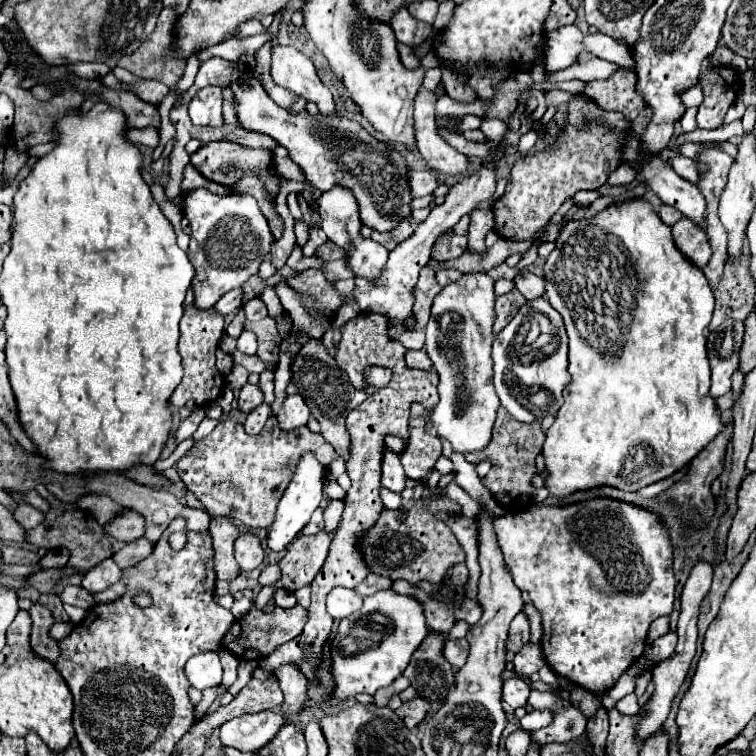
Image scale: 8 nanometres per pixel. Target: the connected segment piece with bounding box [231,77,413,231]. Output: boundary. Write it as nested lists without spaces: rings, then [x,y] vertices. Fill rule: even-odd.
[[[255,77],[237,79],[231,85],[231,91],[239,125],[255,133],[269,135],[281,147],[285,147],[293,163],[297,163],[303,171],[305,181],[315,189],[323,193],[337,185],[349,189],[357,199],[363,225],[371,227],[373,231],[391,231],[403,219],[413,221],[409,205],[413,195],[409,187],[407,161],[389,143],[375,139],[357,121],[347,117],[327,117],[321,113],[309,115],[307,111],[291,113],[279,107]]]

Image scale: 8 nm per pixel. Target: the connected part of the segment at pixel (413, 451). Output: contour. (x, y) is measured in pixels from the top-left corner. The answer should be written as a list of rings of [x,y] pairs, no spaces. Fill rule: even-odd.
[[[417,403],[411,407],[411,437],[407,441],[407,449],[401,453],[401,463],[407,477],[415,481],[425,479],[441,455],[441,439],[437,435],[427,435],[425,431],[431,411],[433,409],[425,409]]]

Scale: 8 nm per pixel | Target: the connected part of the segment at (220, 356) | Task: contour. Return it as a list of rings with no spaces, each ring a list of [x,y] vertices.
[[[220,347],[217,348],[215,355],[218,371],[224,376],[228,375],[234,366],[231,355],[223,352]]]

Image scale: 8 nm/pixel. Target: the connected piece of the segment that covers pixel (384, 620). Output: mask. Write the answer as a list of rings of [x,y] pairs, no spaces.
[[[393,589],[365,597],[359,611],[339,621],[337,633],[329,641],[333,663],[331,675],[335,685],[327,705],[339,705],[359,693],[373,695],[377,689],[391,685],[405,671],[413,651],[421,645],[427,631],[423,607],[417,599],[399,595]]]

